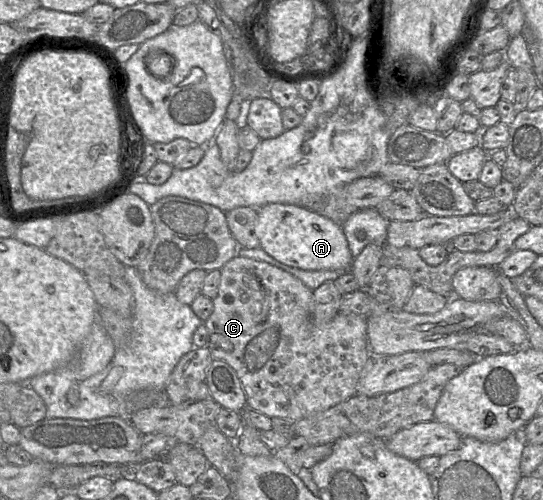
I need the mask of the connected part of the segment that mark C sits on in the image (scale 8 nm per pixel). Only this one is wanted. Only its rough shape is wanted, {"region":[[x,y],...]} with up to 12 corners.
{"region":[[235,255],[203,321],[246,405],[297,421],[355,395],[366,317]]}

